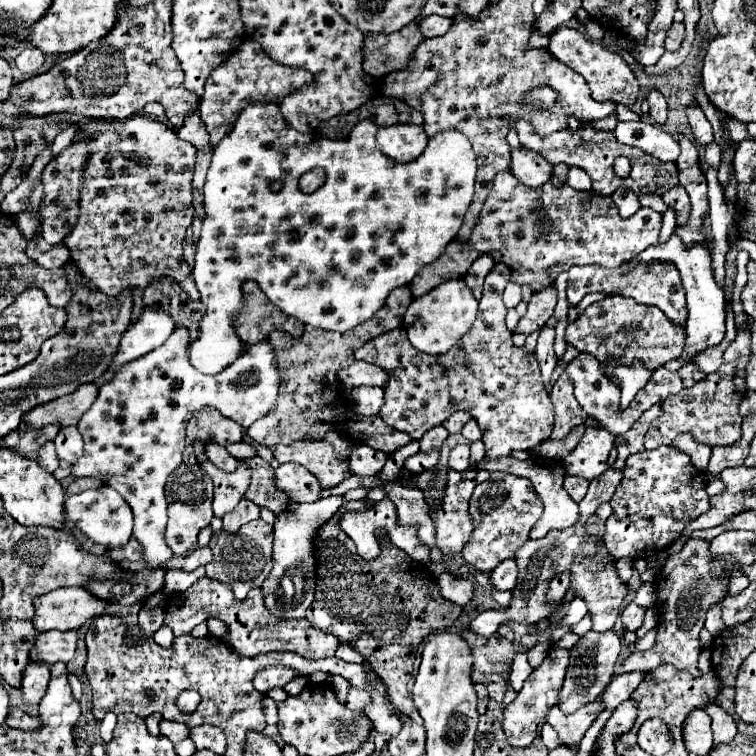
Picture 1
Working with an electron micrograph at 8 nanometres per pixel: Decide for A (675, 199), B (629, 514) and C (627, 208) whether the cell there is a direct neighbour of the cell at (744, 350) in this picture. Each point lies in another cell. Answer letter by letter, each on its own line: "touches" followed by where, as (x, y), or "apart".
A: apart
B: touches (659, 446)
C: apart

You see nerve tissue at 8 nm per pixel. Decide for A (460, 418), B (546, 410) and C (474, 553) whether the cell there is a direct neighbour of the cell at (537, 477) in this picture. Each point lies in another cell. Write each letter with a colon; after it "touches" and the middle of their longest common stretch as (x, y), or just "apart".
A: apart
B: touches (497, 458)
C: touches (534, 491)

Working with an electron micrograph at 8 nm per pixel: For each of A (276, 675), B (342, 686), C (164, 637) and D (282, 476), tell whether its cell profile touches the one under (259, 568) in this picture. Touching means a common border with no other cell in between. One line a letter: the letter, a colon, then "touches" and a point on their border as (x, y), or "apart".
A: apart
B: apart
C: apart
D: apart

